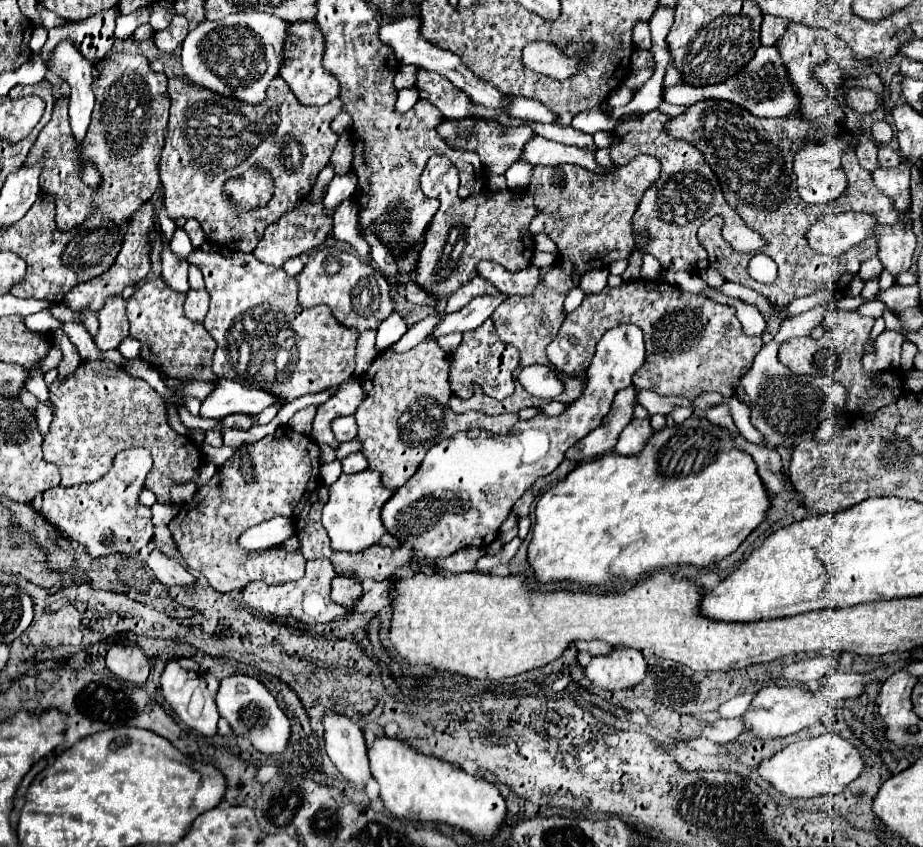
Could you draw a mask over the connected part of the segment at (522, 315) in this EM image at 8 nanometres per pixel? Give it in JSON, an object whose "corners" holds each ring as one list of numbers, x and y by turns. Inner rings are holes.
{"corners":[[556,260,550,266,550,270,542,276,542,280,532,296,506,298,506,306,500,306,494,310,491,319,500,340,506,344,512,344,520,352,518,370,528,364,546,364,548,362,546,352,544,352,546,344,550,344,554,340,554,336,560,330,560,324,566,318,566,314,562,310,562,302,564,302,566,294,576,286,576,282,578,282,578,276,572,268,572,262,570,260]]}

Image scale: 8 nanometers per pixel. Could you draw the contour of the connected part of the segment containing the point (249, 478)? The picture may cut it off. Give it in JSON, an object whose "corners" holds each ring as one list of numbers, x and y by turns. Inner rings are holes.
{"corners":[[242,444,240,450,242,450,242,456,240,456,240,474,244,476,244,480,248,484,256,484,256,476,254,476,254,464,250,460,250,454,248,454,248,446,250,444]]}

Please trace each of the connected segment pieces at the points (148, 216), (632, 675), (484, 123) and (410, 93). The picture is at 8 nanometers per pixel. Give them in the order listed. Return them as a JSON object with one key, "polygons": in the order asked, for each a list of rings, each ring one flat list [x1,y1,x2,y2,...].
{"polygons":[[[152,200,144,202,142,208,135,212,133,218,128,224,124,242,122,242,122,250,116,258,116,262,98,278,88,280,86,284,78,284,74,286,66,296,64,296,64,306,72,308,72,310,92,310,92,312,100,312,102,306,106,304,106,300,110,296,120,296,122,290,126,286,134,286,136,282,144,280,146,274,150,272,150,252,152,252,152,236,150,236,151,228,155,225,155,209]],[[614,648,610,656,596,656,584,668,588,680,604,690,634,688,646,676,646,662,640,650]],[[444,118,438,126,436,132,448,142,448,146,454,146,462,152,476,152,480,156,480,162,490,174,504,174,512,162,520,158,522,146,534,136,534,130,528,126,518,126,518,128,508,128,502,126,496,120,486,120,486,118,462,118,462,120,450,120]],[[412,86,412,88,402,88,402,90,398,92,396,108,398,108,400,112,406,112,406,110,410,110,418,100,420,100,420,90,416,90,416,86]]]}

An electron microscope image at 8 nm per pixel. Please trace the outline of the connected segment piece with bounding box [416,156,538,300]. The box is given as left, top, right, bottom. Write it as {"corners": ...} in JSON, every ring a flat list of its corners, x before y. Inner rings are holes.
{"corners":[[432,156,420,176,420,186,426,196,434,196,440,200,440,208,434,214,426,238,424,248,418,256,416,266,416,282,422,290,426,290,432,298,446,300,450,298,462,284,472,280,478,272,476,266,482,260,496,262,510,272,522,270,530,264,534,254,534,238,528,232,528,224,538,214,528,192,520,192,518,198,514,192,480,192,468,198,457,195,459,172,444,156]]}

